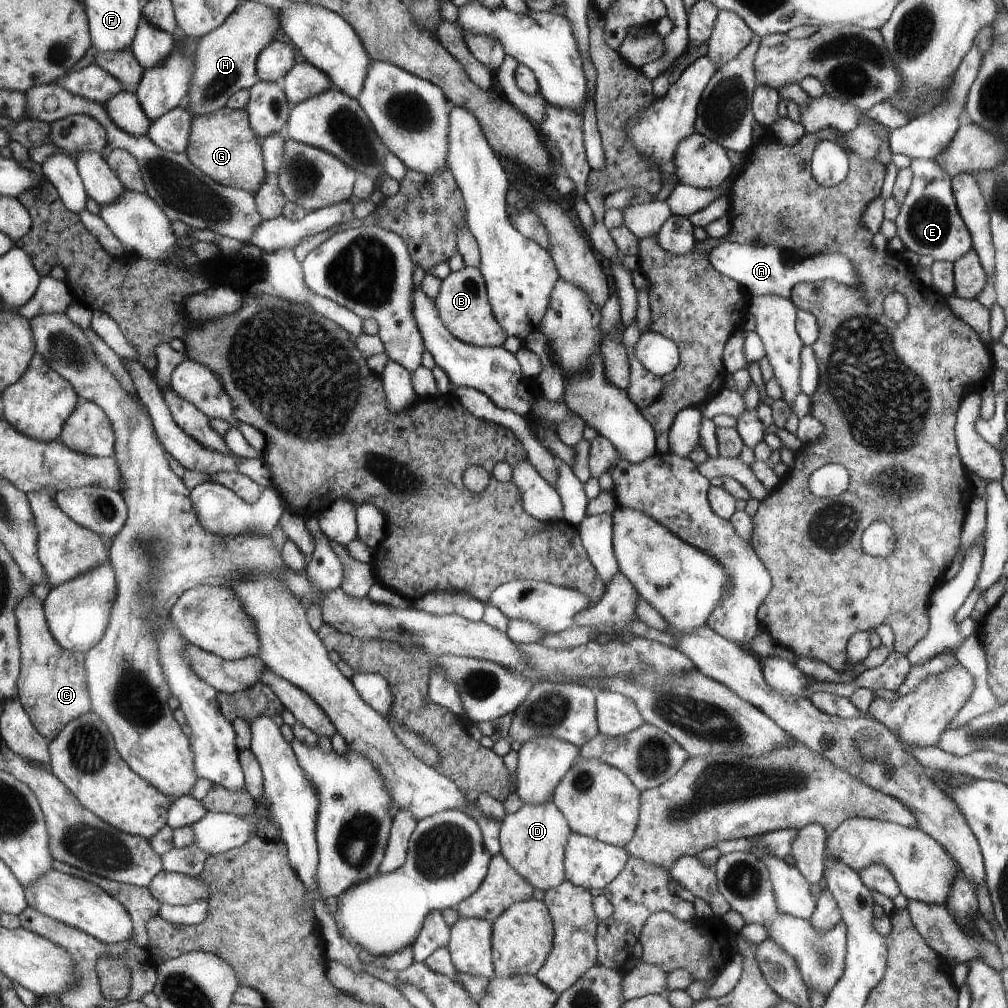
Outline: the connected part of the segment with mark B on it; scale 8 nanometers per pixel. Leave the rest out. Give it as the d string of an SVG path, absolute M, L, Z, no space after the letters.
M463 267L441 279L441 289L435 298L443 323L452 336L477 347L502 347L508 336L494 316L492 304L487 295L487 283L480 269Z

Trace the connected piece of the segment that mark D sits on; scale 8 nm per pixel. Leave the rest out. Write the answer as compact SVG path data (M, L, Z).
M548 800L545 803L526 803L501 820L499 841L501 852L520 874L534 887L544 891L558 887L565 880L567 840L572 834L570 822L563 812Z

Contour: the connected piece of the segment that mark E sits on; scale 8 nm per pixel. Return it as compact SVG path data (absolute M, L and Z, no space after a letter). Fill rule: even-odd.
M912 159L909 166L913 170L913 179L895 220L897 235L902 239L903 245L918 256L924 256L925 254L932 256L935 261L950 261L954 264L974 247L974 241L972 240L970 229L964 222L963 216L959 213L951 177L943 167L938 166L934 159Z

